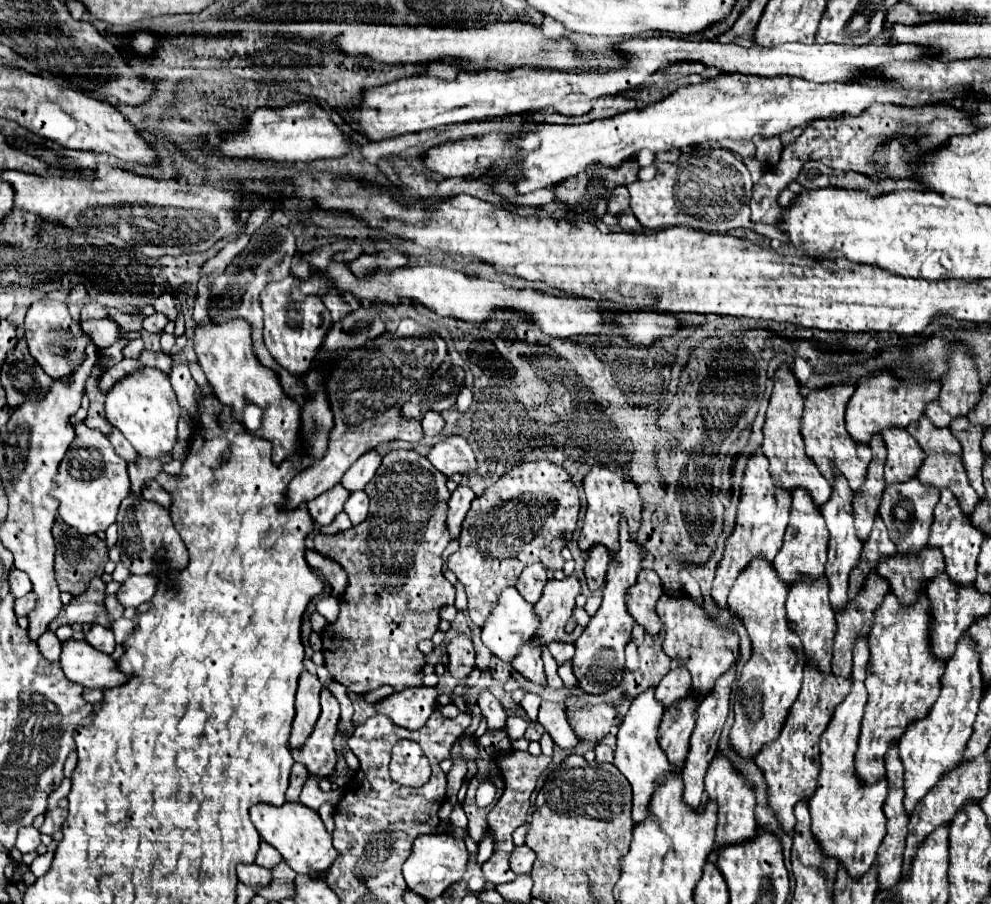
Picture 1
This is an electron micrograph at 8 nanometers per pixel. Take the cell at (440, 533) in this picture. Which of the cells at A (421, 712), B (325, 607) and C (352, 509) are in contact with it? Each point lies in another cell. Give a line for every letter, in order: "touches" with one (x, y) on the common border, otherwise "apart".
A: touches (408, 687)
B: touches (338, 612)
C: touches (367, 510)

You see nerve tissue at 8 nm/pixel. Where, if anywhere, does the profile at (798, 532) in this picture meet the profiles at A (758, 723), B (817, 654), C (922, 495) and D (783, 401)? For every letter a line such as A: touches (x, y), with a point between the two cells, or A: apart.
A: touches (778, 576)
B: touches (807, 579)
C: apart
D: touches (807, 495)

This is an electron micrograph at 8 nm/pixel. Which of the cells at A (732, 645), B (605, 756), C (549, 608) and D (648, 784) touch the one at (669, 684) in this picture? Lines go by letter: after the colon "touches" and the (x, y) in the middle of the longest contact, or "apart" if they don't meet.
A: touches (688, 672)
B: apart
C: apart
D: touches (657, 700)

